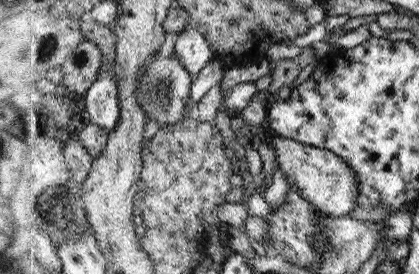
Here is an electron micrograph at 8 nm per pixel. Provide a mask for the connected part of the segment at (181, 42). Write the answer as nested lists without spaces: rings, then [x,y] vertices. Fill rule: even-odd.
[[[188,25],[186,30],[178,35],[175,45],[175,57],[180,58],[195,77],[215,57],[210,40],[204,36],[202,31],[192,25]]]

